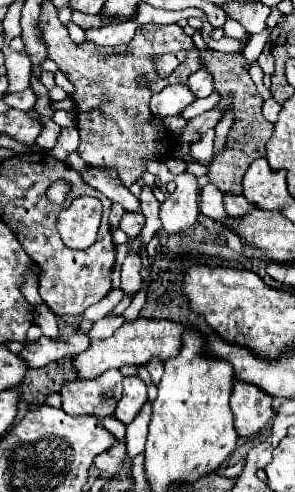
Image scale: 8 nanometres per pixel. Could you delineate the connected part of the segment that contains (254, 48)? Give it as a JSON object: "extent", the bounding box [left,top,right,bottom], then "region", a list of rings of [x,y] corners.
{"extent":[243,27,269,69],"region":[[[267,27],[262,31],[262,33],[252,35],[246,44],[243,55],[246,57],[246,69],[250,66],[251,63],[256,61],[262,50],[264,45],[269,37],[269,31]]]}

